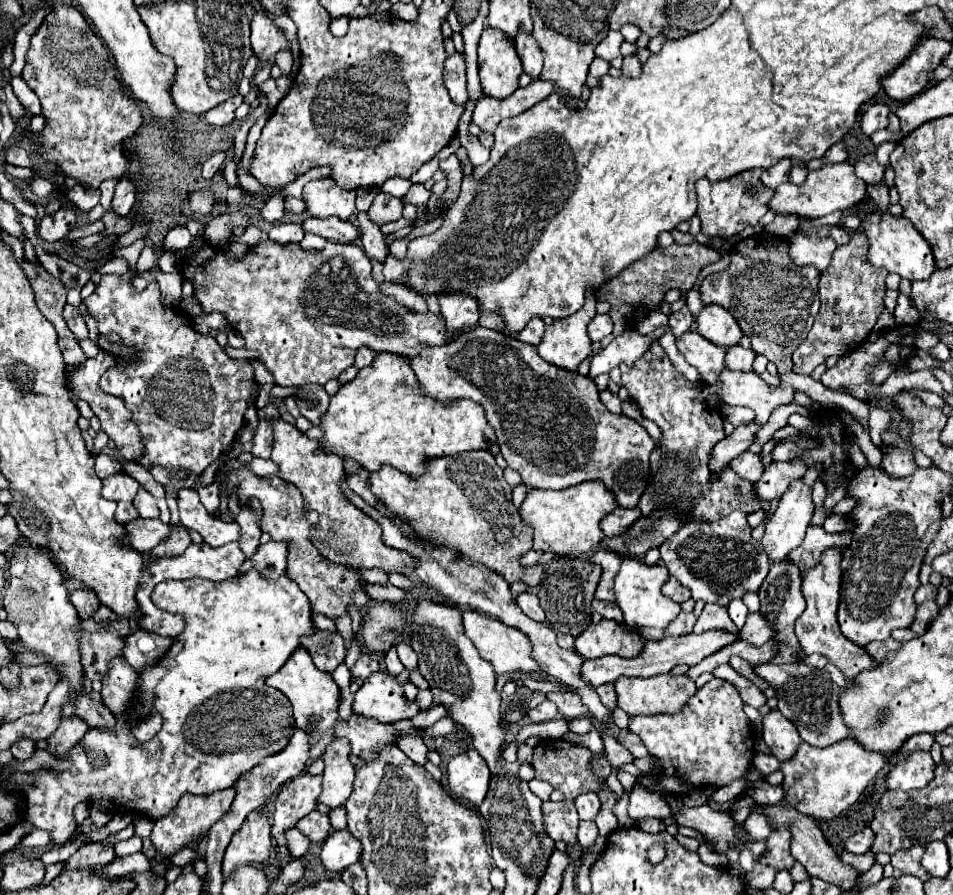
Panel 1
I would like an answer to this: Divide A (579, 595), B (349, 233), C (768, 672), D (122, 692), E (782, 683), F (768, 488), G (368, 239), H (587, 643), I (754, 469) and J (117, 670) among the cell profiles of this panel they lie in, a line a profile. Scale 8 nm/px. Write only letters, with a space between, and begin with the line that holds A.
A
B
C E
D J
F
G
H
I

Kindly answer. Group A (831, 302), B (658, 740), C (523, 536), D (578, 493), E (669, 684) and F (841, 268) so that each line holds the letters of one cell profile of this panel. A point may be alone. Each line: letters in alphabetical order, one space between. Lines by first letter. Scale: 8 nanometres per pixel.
A F
B
C
D
E

